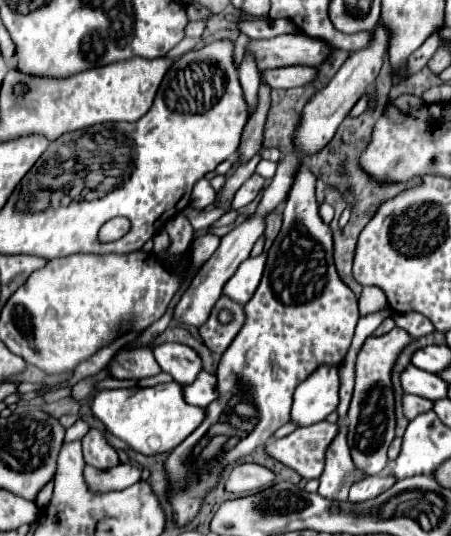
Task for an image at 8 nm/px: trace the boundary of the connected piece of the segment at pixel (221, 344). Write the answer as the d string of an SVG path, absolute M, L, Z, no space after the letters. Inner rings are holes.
M221 297L221 299L217 301L217 305L213 307L211 317L207 319L207 323L199 327L199 335L201 335L203 343L205 343L213 353L221 355L221 353L231 345L233 337L239 333L243 321L245 321L243 307L237 305L237 303L233 303L233 301L229 301L227 297ZM223 309L231 311L231 315L233 315L231 323L219 323L219 311L223 311Z

